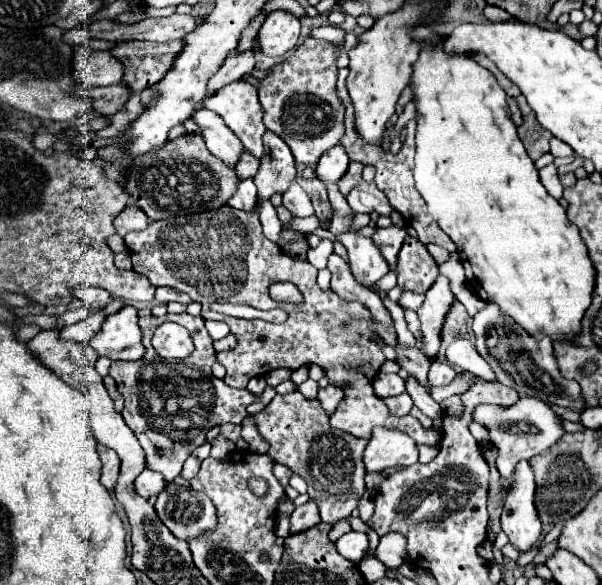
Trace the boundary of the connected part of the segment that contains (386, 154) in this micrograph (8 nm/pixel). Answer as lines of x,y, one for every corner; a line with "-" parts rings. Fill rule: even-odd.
342,68
338,72
338,96
340,100
344,102
346,106
346,114
350,114
350,118
346,118
346,134
344,138
340,140
340,144
348,150
348,156
350,160
358,160
362,164
372,164
376,166
376,176
374,176
374,182
378,184
378,188
386,194
392,210
396,210
398,214
404,216
404,220
418,232
418,238
420,242
426,246
426,244
438,244
442,248
446,248
448,252
456,252
456,246
454,242
450,240
450,236
434,222
434,218
428,214
426,210
426,202
424,198
418,194
416,186
414,186
414,178
412,178
412,170
414,170
414,150
416,150
416,144
414,144
414,134
416,134
416,120
410,120
406,124
406,138
402,142
402,148
398,154
392,154
388,148
384,148
384,142
378,142
374,146
370,146
368,142
362,142
362,138
358,138
356,130
354,130
354,106
350,106
350,96
348,96
348,90
346,90
346,78
348,78
348,70

